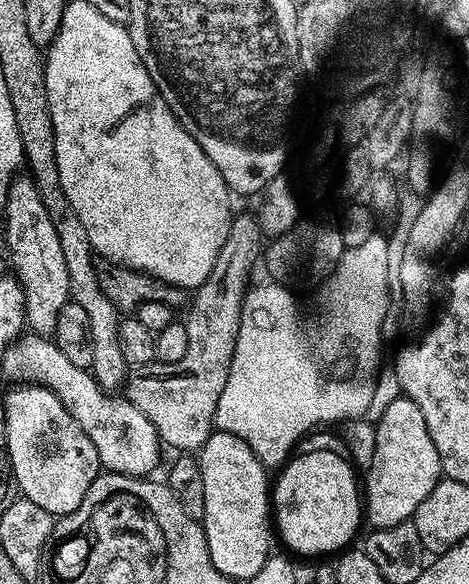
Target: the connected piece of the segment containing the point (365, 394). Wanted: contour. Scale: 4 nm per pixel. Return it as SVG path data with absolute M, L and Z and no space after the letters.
M376 233L361 245L343 250L338 270L329 280L330 288L326 291L330 311L298 311L298 303L290 292L293 290L274 281L266 281L263 287L251 286L247 290L246 300L242 302L240 333L236 337L228 381L224 385L224 393L220 393L214 414L214 426L219 431L242 438L267 468L285 464L295 444L321 428L321 423L337 425L343 419L365 416L383 362L382 326L392 306L386 241L385 234Z

